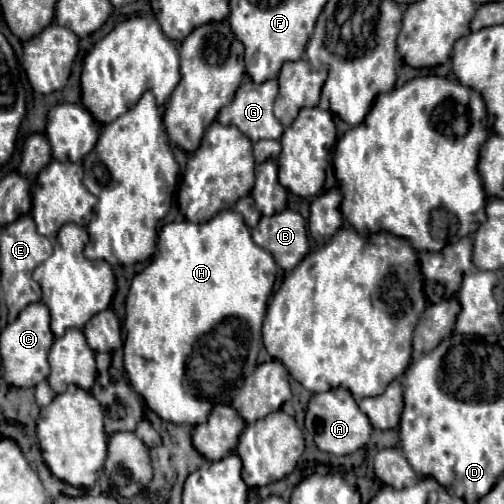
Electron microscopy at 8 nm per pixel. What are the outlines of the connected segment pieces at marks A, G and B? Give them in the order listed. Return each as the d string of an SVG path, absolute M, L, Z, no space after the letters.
M342 387L312 395L308 403L308 411L306 411L306 429L314 437L314 443L318 445L318 449L326 453L334 453L334 455L354 453L356 449L368 443L370 433L372 433L372 425L368 417L364 417L364 413L358 409L352 393Z
M270 79L262 85L254 81L242 83L230 105L220 109L218 121L222 125L236 125L250 141L280 139L282 123L274 117L278 81Z
M284 209L270 217L262 216L252 231L256 243L268 249L285 272L292 271L308 253L306 221L298 211Z

